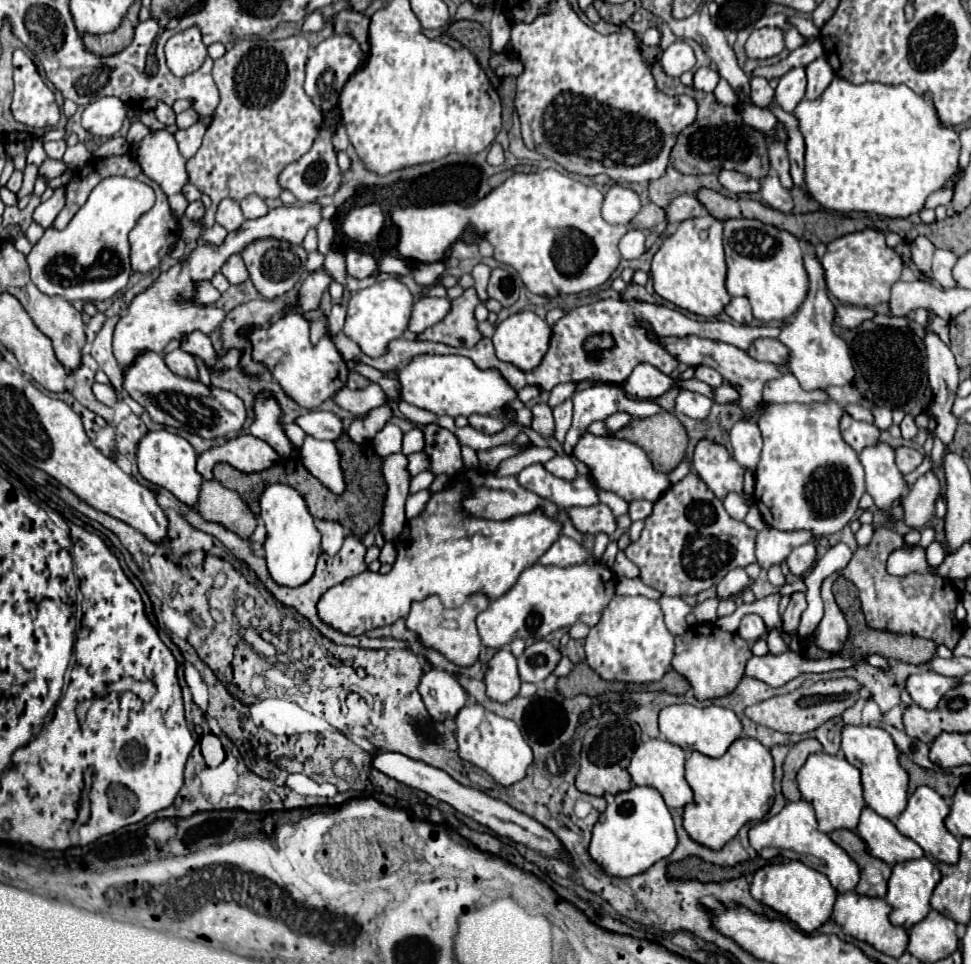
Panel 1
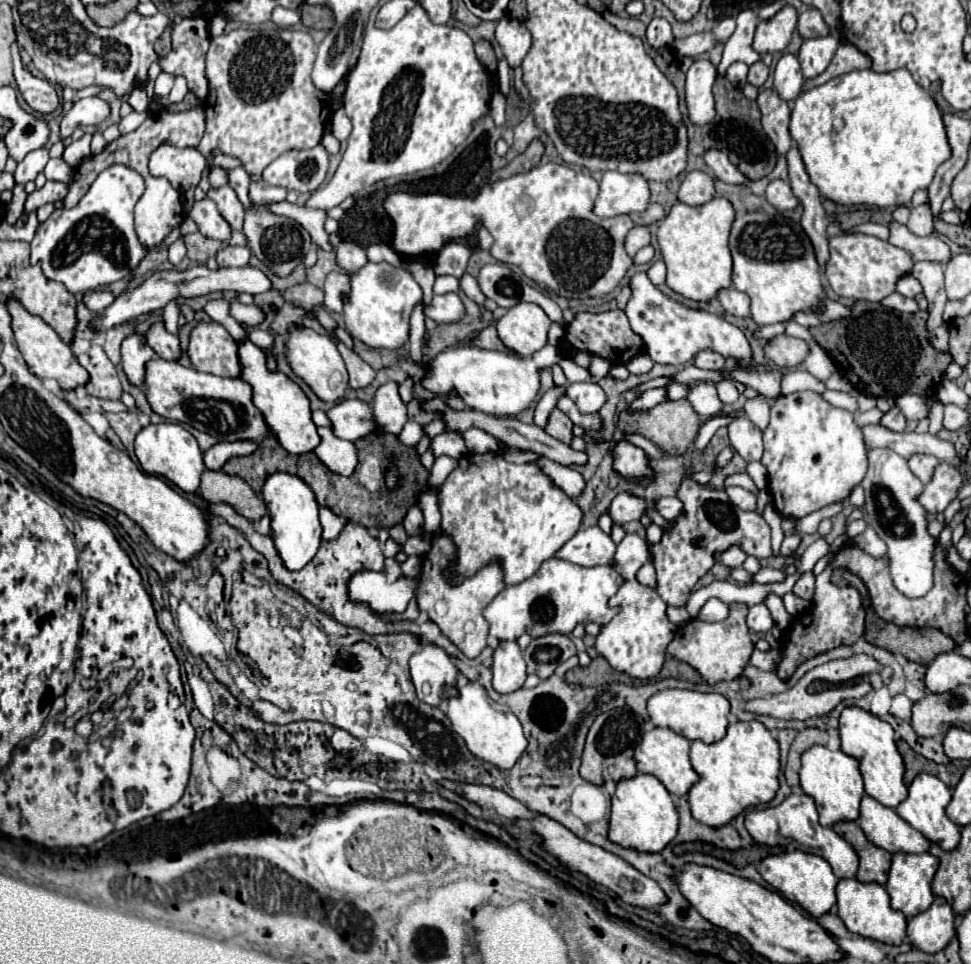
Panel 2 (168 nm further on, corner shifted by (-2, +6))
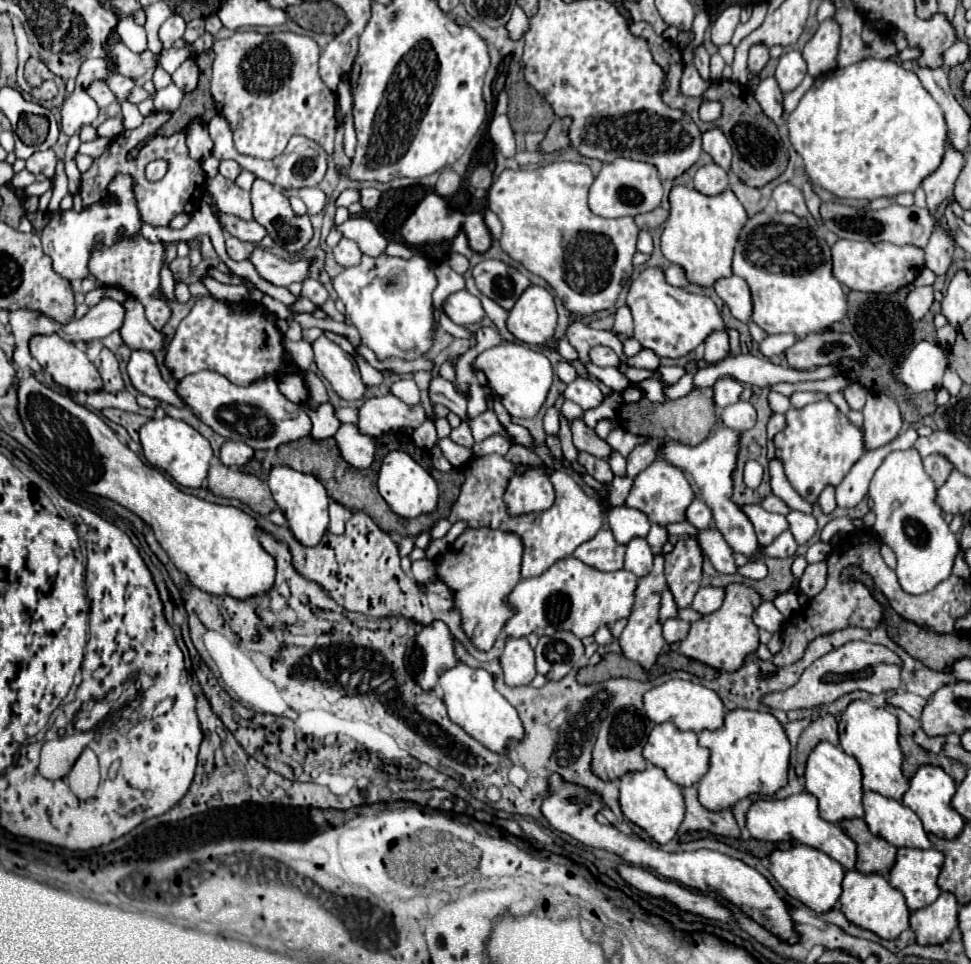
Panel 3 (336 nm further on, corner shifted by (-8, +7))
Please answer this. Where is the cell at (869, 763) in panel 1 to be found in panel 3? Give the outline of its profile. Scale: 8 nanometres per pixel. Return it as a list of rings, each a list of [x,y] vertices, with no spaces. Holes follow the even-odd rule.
[[[854,700],[842,712],[838,722],[840,746],[842,750],[856,758],[862,768],[862,786],[864,790],[878,792],[882,796],[902,800],[904,792],[908,790],[908,780],[904,778],[902,766],[902,752],[898,746],[898,720],[884,708],[876,708],[870,702]]]

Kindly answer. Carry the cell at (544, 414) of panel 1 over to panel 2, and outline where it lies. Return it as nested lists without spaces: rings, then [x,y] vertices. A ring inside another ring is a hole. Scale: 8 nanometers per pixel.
[[[554,409],[554,411],[550,413],[550,419],[548,419],[544,431],[546,431],[548,435],[556,437],[556,439],[562,441],[562,443],[570,443],[570,441],[572,441],[572,427],[574,427],[572,421],[570,421],[560,409]]]

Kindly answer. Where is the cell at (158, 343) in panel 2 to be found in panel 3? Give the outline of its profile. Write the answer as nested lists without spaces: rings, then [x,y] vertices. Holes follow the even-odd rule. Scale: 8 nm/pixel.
[[[128,298],[122,306],[126,310],[124,322],[120,326],[120,336],[124,344],[130,350],[148,350],[148,352],[160,350],[164,344],[164,334],[152,328],[152,324],[144,316],[140,302],[134,298]]]

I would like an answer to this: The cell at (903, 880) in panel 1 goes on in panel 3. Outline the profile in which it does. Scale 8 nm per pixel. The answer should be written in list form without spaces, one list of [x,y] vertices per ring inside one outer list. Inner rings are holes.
[[[900,848],[896,864],[890,870],[890,884],[902,890],[910,912],[932,904],[940,896],[936,878],[940,874],[944,854],[936,848],[916,850]]]

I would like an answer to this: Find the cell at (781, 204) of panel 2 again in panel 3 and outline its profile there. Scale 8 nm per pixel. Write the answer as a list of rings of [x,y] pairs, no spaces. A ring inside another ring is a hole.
[[[790,182],[778,184],[774,188],[774,196],[772,198],[776,202],[778,212],[792,212],[792,214],[796,214],[800,218],[808,216],[808,208],[804,204],[804,194],[794,184],[790,184]]]

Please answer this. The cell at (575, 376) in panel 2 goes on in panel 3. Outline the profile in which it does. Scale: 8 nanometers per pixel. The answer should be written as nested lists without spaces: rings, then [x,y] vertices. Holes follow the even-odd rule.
[[[624,362],[620,364],[620,370],[626,374],[626,378],[630,382],[638,382],[638,380],[646,380],[646,378],[652,378],[652,376],[658,376],[656,372],[648,372],[648,370],[638,370],[638,368],[628,368]]]

